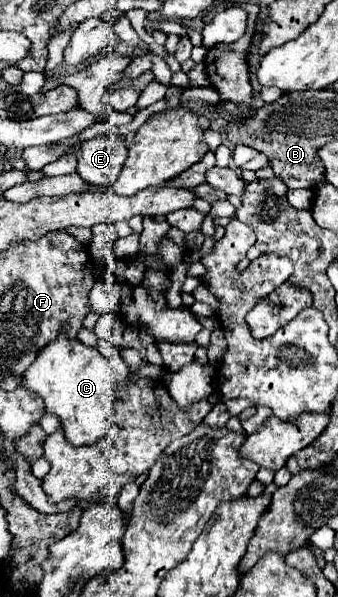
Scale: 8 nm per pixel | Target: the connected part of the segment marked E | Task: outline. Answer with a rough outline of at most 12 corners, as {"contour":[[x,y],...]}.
{"contour":[[113,135],[81,143],[77,173],[111,187],[127,159]]}

